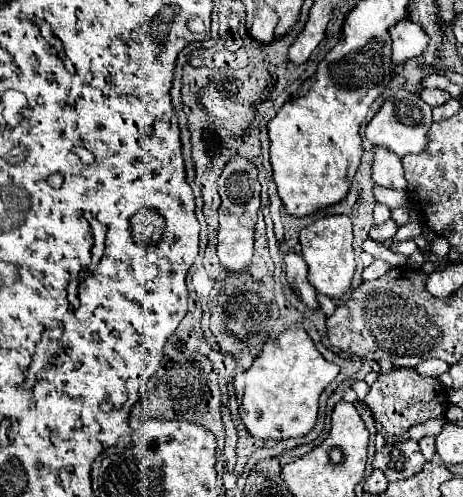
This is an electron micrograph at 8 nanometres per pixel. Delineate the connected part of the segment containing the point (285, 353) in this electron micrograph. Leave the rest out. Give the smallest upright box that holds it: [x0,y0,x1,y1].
[234,324,340,440]

